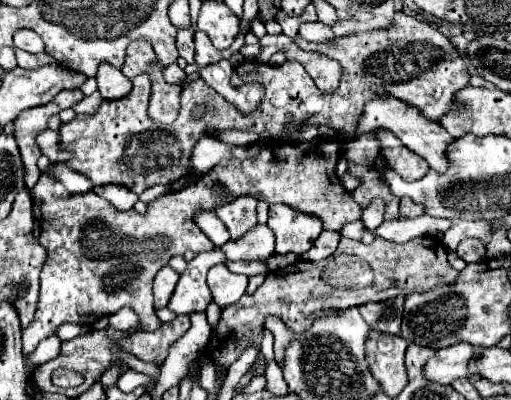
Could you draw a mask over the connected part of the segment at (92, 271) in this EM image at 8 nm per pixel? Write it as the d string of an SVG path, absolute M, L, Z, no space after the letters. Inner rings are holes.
M325 141L325 147L317 143L285 143L275 151L263 149L251 159L219 163L195 185L149 203L145 215L135 209L119 211L95 193L73 195L55 177L43 175L31 189L31 199L41 203L39 241L47 249L47 261L41 271L35 319L23 329L23 355L31 355L39 341L55 335L55 327L61 323L93 325L99 317L111 315L123 305L135 309L145 329L159 327L151 293L157 271L173 255L213 249L211 239L193 223L193 215L199 209L213 211L239 195L255 195L267 203L281 201L301 213L315 215L323 221L323 229L339 231L345 223L357 221L362 209L335 175L337 159L339 145L331 141Z

